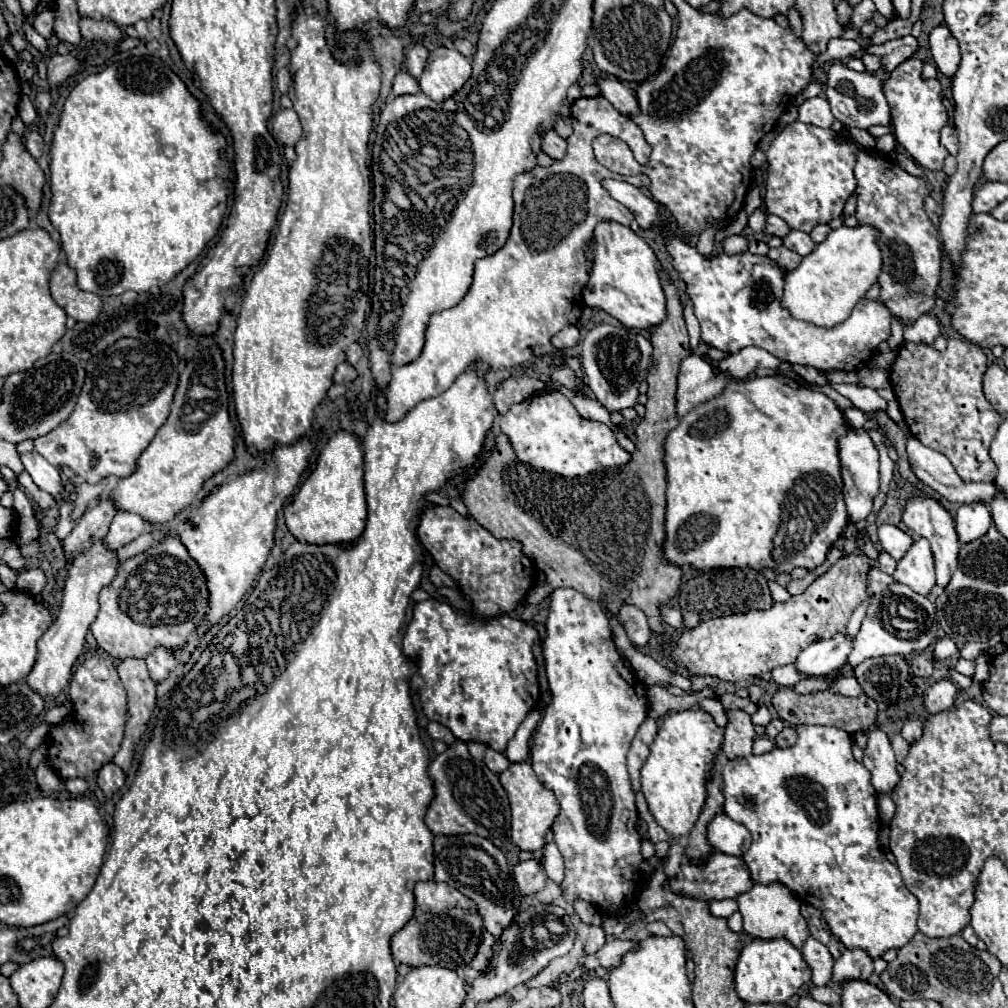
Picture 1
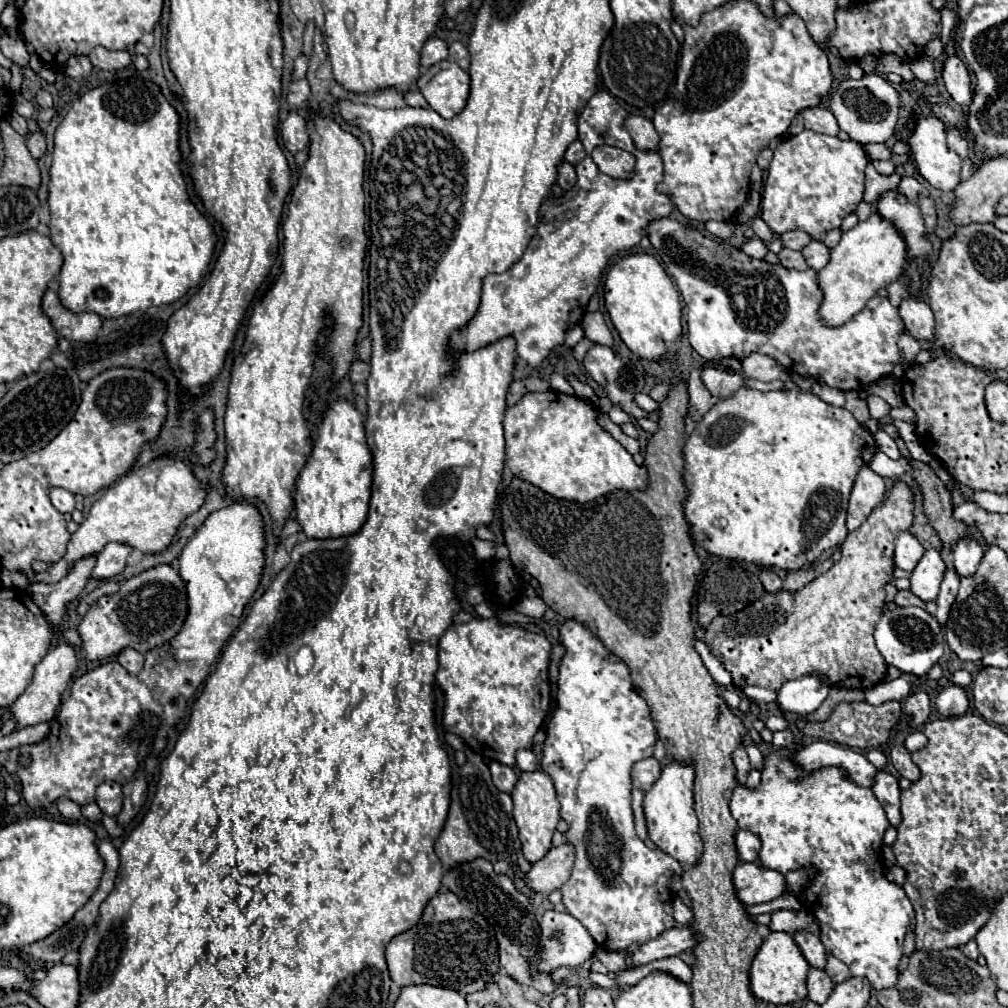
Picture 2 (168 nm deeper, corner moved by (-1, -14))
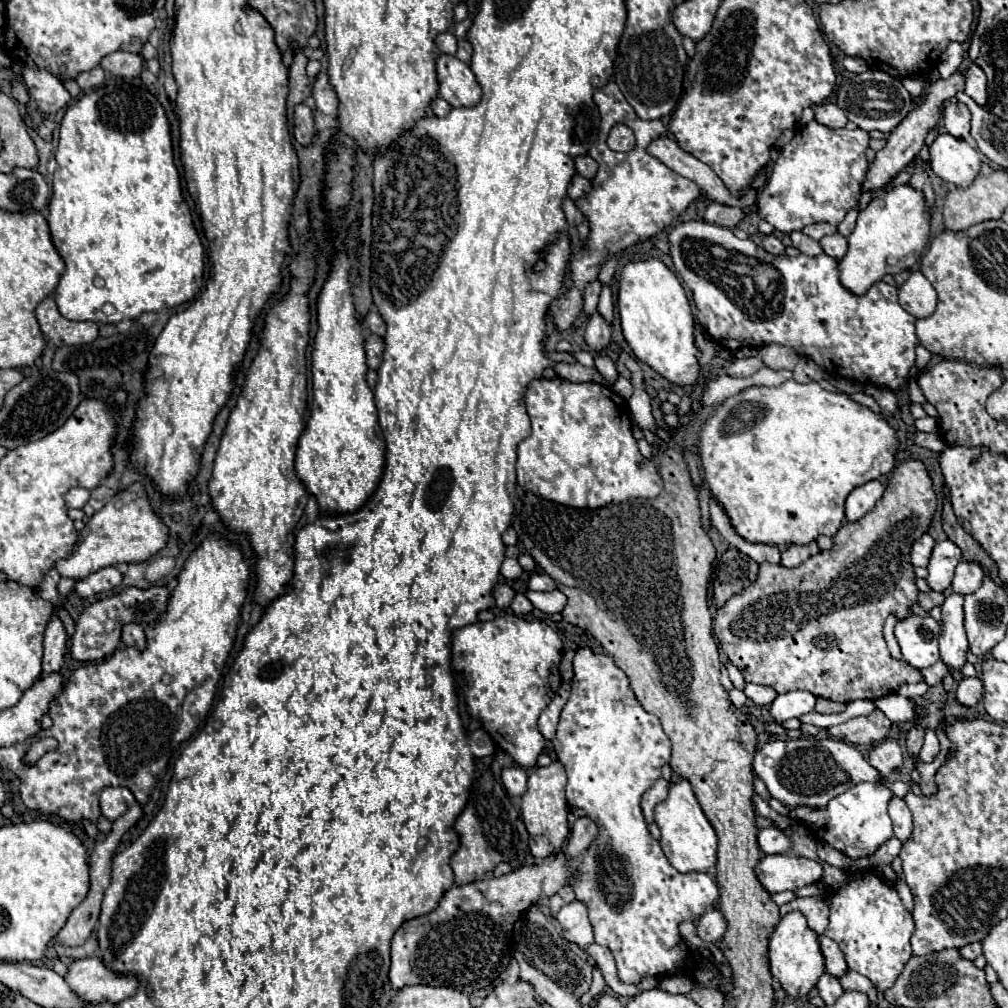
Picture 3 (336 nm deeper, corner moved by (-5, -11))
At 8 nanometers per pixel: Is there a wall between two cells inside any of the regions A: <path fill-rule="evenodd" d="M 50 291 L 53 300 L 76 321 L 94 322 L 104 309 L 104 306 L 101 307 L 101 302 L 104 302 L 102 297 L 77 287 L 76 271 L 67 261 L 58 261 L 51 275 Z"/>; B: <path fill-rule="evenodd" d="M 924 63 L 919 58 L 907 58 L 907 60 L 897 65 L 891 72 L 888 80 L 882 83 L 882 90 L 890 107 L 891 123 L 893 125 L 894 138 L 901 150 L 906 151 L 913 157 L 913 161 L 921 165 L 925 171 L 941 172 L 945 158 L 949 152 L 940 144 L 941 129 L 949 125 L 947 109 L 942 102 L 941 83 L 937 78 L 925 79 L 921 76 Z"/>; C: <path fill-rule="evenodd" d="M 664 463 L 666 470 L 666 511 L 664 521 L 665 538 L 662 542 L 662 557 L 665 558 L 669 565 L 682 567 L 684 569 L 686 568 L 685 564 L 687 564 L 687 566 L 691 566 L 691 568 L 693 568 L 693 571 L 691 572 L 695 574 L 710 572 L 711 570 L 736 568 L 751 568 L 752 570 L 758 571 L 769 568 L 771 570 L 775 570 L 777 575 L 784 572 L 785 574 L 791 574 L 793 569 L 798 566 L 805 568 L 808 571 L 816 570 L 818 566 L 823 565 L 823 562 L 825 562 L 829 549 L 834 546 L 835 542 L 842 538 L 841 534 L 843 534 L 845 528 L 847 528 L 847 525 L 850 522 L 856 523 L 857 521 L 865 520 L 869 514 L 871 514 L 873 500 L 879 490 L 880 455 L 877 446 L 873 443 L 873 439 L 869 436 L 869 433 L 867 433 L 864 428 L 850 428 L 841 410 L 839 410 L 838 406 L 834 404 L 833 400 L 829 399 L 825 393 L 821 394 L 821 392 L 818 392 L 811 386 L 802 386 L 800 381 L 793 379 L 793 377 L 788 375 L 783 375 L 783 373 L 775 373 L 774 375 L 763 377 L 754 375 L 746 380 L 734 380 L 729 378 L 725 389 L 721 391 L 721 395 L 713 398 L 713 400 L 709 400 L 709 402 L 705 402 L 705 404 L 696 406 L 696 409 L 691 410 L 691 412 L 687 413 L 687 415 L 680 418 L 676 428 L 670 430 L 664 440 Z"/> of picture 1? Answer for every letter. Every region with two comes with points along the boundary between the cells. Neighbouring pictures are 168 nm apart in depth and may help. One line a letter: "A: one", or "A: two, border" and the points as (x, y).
A: one
B: one
C: two, border (850, 428), (836, 440), (842, 496), (847, 517), (850, 521)

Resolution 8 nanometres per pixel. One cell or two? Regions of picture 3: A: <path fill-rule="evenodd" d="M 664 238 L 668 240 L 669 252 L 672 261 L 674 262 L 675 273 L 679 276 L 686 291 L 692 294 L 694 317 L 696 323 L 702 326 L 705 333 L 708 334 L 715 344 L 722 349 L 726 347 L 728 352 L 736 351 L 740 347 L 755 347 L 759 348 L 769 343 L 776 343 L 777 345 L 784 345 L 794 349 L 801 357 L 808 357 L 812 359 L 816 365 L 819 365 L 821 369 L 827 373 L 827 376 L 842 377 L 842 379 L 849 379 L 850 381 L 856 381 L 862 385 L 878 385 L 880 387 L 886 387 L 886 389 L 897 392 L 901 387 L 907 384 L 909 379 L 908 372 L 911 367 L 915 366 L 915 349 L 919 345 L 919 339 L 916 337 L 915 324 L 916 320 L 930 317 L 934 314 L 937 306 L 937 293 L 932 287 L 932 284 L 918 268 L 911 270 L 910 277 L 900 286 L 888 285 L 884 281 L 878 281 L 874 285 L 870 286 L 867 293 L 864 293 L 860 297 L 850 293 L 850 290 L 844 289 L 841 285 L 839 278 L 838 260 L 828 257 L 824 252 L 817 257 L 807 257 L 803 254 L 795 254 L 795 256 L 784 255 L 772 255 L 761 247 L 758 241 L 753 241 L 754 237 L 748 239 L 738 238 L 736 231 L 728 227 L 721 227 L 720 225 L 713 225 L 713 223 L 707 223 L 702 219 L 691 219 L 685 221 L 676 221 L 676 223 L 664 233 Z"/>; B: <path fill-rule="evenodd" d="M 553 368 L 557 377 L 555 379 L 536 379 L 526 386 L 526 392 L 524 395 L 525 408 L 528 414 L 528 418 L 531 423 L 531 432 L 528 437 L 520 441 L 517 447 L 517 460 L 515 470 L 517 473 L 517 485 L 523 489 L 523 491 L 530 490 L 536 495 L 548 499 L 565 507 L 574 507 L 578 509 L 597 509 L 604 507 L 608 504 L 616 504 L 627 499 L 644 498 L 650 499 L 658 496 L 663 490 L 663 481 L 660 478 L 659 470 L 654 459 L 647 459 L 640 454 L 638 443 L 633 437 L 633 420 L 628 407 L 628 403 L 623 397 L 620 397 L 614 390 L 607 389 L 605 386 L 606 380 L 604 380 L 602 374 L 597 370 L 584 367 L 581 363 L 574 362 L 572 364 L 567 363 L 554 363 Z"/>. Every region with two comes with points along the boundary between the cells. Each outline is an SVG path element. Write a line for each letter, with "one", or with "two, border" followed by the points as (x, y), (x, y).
A: two, border (897, 287), (899, 304), (916, 319)
B: two, border (557, 377), (564, 378), (569, 382), (598, 381), (604, 384)

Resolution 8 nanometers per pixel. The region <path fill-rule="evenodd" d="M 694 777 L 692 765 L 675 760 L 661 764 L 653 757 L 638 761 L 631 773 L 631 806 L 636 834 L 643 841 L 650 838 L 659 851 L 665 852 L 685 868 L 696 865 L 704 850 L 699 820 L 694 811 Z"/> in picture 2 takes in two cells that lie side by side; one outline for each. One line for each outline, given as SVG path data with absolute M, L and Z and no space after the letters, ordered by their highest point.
M651 757L638 761L638 763L634 765L631 773L633 787L631 806L635 819L635 831L643 841L648 840L645 814L643 810L644 797L646 791L653 786L656 780L659 780L662 768L663 764Z
M667 760L663 764L659 780L646 791L643 802L648 838L659 851L665 852L685 868L696 865L704 850L699 833L699 820L694 811L694 777L692 765Z

